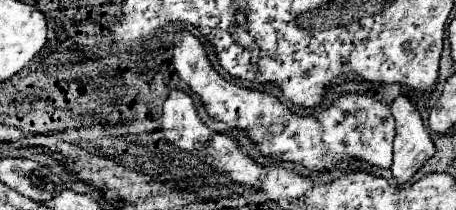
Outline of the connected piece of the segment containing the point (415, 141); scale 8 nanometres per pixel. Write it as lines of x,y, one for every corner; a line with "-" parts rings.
398,95
390,109
396,119
394,161
390,171
398,183
408,183
412,175
434,155
436,147
422,123
418,109
408,97

